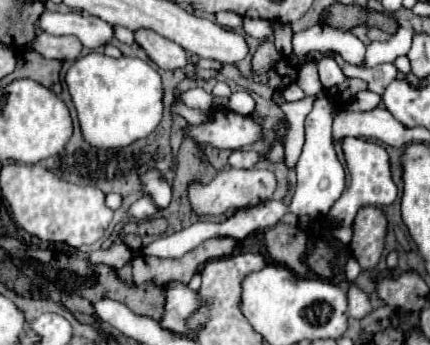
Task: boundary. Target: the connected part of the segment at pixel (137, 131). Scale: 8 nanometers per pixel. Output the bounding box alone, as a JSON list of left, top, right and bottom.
[65,52,161,150]

